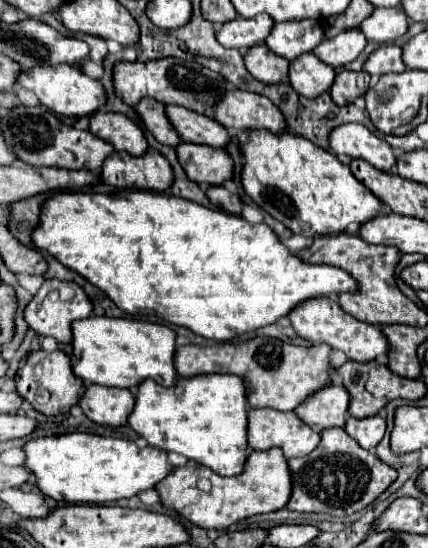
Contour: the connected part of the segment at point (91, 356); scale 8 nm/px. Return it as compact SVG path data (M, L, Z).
M86 317L72 323L72 371L86 383L136 389L142 379L154 379L162 387L172 387L176 371L172 355L176 333L160 323L128 317Z

